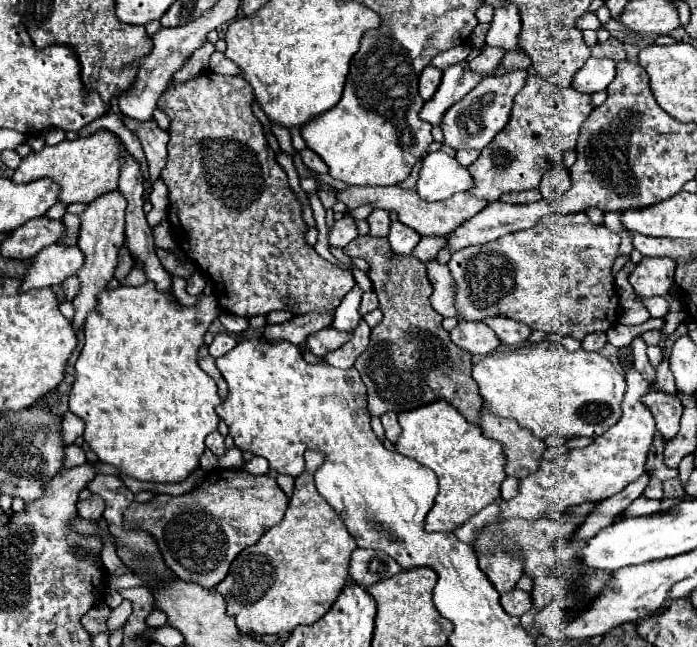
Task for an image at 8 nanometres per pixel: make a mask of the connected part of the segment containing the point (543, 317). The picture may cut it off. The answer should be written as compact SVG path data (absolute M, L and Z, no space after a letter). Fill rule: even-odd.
M585 212L553 214L535 224L535 228L505 234L481 246L467 246L451 254L449 270L453 276L457 316L467 322L483 322L489 316L507 316L533 330L557 332L583 340L591 332L605 332L617 322L619 298L613 286L611 266L619 248L619 236L605 226L593 224Z

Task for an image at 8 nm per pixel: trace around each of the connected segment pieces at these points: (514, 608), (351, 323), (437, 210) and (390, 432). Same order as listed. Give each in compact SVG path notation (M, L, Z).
M513 588L513 590L505 592L505 596L501 596L501 606L513 616L521 616L533 606L531 604L531 594L521 590L521 588Z
M355 284L351 288L351 292L341 300L333 326L337 326L339 330L351 330L359 324L361 316L357 312L357 308L359 308L359 302L361 302L361 294L363 294L363 290L359 288L359 284Z
M349 186L345 192L339 192L337 198L341 202L345 202L345 206L349 210L363 206L367 202L371 202L375 208L385 208L385 210L395 210L399 214L401 224L413 228L417 234L421 236L445 236L449 232L453 232L459 224L463 224L465 220L473 218L477 212L481 212L481 208L487 206L485 200L479 200L467 192L457 192L455 196L451 196L449 200L443 202L423 202L415 188L411 190L403 190L399 186Z
M389 412L389 414L383 414L381 416L381 422L383 422L383 428L385 428L385 436L395 442L401 428L399 428L399 422L397 422L397 414L395 412Z

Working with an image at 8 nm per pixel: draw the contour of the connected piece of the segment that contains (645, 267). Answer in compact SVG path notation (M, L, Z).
M643 258L629 274L629 282L643 298L667 294L673 284L675 262L671 258Z

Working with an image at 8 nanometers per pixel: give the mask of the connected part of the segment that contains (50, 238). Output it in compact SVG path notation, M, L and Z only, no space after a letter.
M45 216L33 218L21 228L9 232L9 236L1 242L1 254L13 260L27 260L41 248L55 244L63 232L65 228L61 220L49 220Z

